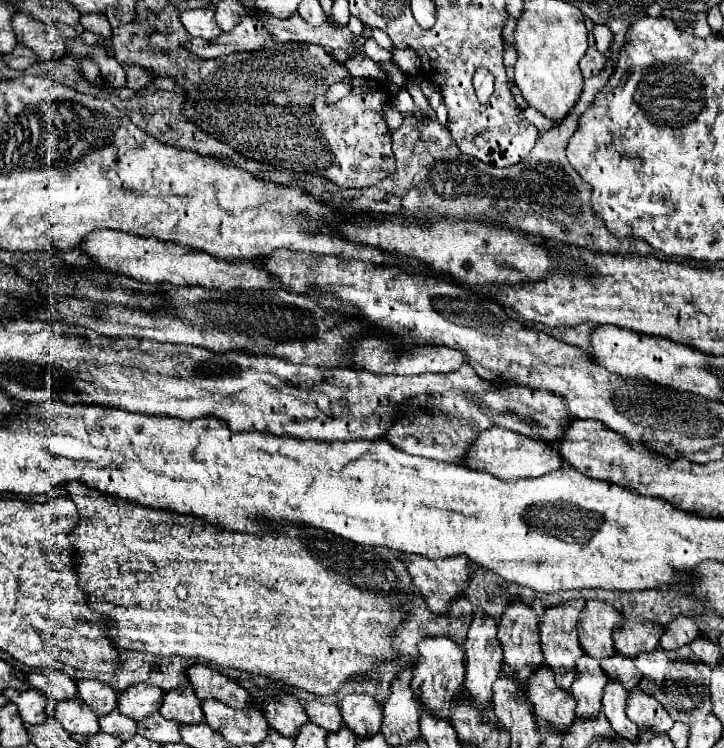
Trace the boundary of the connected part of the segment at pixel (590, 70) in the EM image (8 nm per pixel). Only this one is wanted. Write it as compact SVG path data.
M589 48L587 54L583 56L583 60L579 62L581 72L583 72L583 78L593 78L593 76L597 76L599 72L603 72L605 62L607 62L605 56L603 56L597 48Z

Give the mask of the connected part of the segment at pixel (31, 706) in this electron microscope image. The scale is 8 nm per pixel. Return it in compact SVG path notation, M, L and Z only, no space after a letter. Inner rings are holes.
M5 690L3 692L13 704L17 704L19 708L19 716L23 718L23 722L27 724L41 724L47 720L47 712L45 712L45 706L47 706L47 698L39 692L39 690Z

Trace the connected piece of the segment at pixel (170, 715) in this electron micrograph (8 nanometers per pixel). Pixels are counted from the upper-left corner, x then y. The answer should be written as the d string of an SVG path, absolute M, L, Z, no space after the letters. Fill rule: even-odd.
M175 688L165 694L163 706L159 708L161 716L167 720L175 720L179 724L199 724L203 722L201 700L193 692L193 688Z

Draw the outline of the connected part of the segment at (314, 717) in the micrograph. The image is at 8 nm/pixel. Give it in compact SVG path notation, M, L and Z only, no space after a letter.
M313 700L305 704L305 712L313 724L325 728L327 732L337 732L343 726L341 712L335 704L323 704L319 700Z

